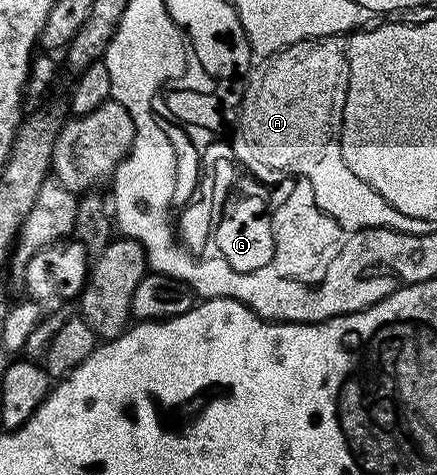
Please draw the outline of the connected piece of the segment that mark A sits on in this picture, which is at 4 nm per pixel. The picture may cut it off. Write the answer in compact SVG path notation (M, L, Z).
M336 37L309 38L277 51L269 57L262 57L250 69L245 80L243 96L243 116L241 127L246 132L244 149L249 149L248 157L258 167L270 165L279 168L282 176L294 174L309 185L311 201L324 207L339 224L357 227L366 225L397 226L397 229L415 230L418 219L405 218L389 208L387 200L359 180L343 160L341 151L341 125L343 108L349 87L349 65L345 59L345 47Z

